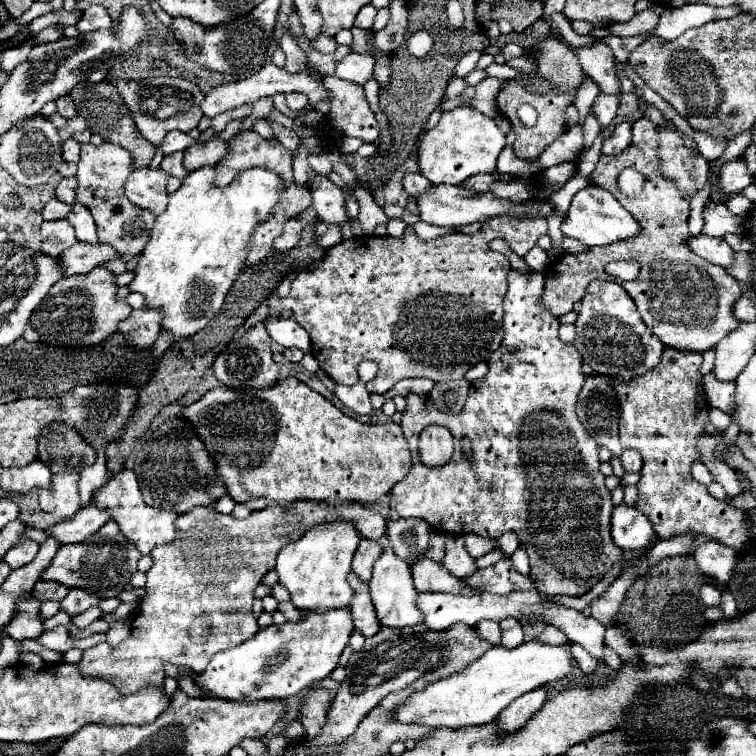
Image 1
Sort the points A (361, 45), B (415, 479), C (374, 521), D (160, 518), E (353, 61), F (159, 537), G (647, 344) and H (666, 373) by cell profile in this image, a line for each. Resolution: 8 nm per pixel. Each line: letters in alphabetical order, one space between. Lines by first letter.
A
B
C
D F
E
G
H

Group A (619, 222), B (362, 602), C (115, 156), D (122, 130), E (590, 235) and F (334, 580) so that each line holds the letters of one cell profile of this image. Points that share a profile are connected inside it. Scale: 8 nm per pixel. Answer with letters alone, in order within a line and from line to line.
A E
B
C
D
F

